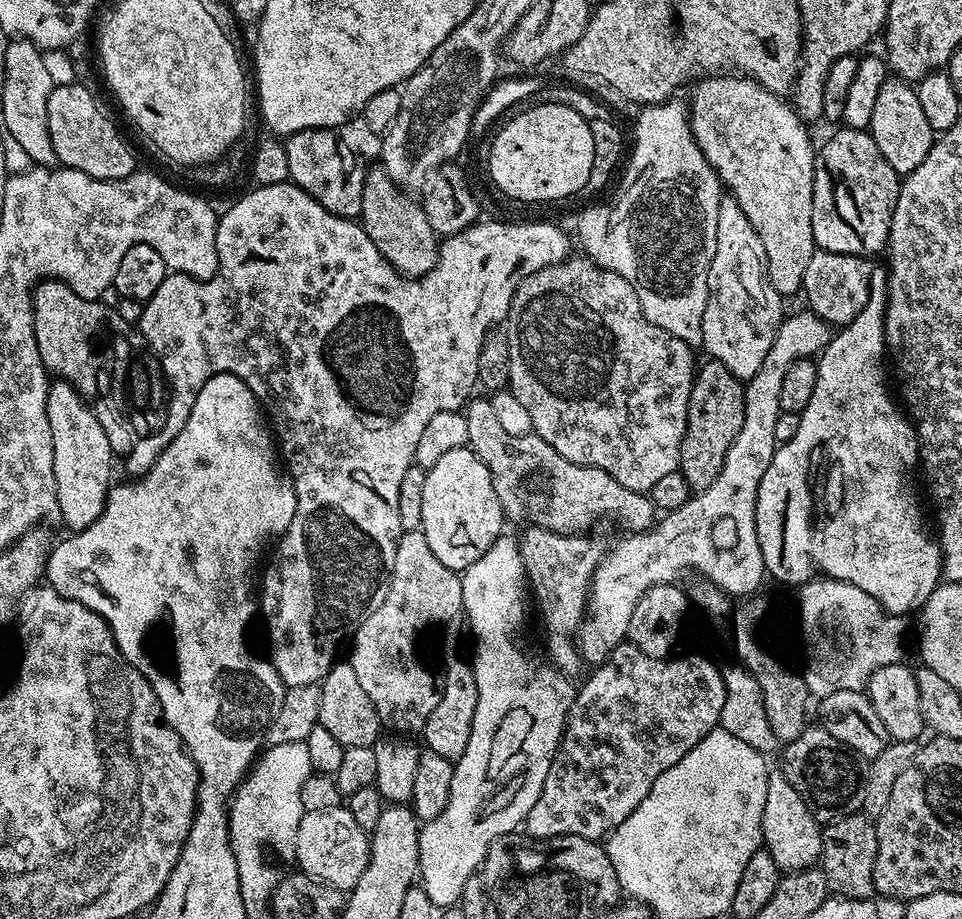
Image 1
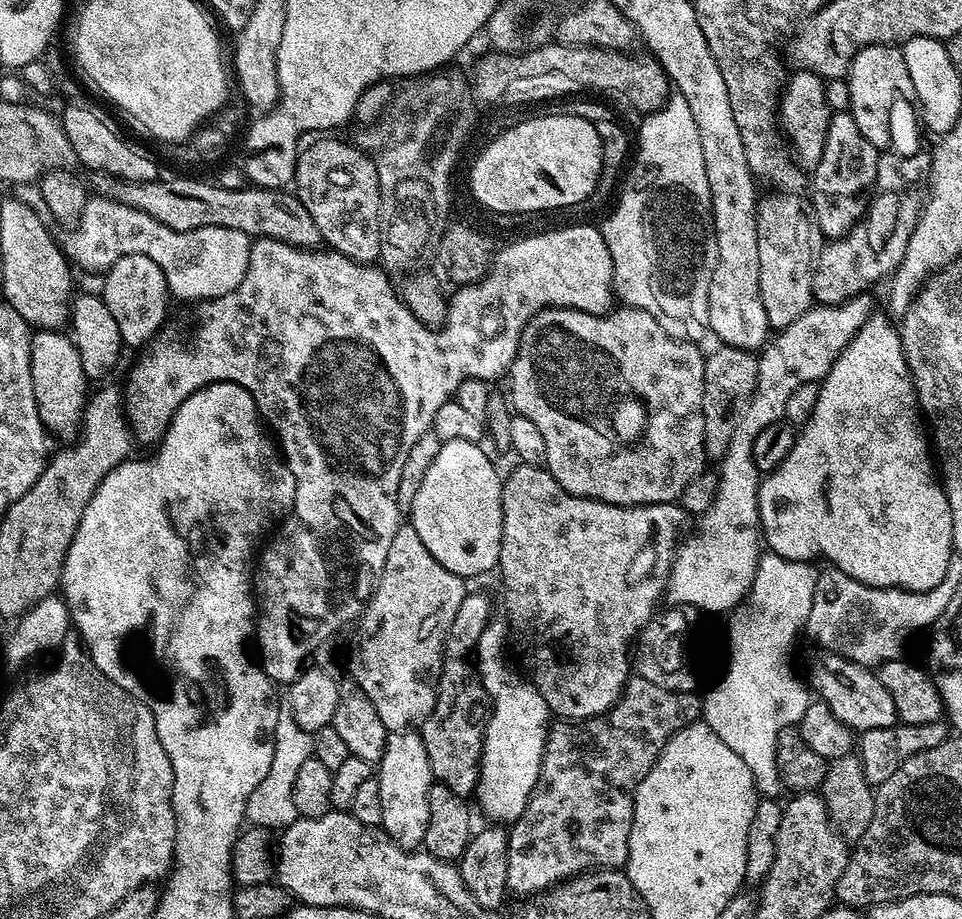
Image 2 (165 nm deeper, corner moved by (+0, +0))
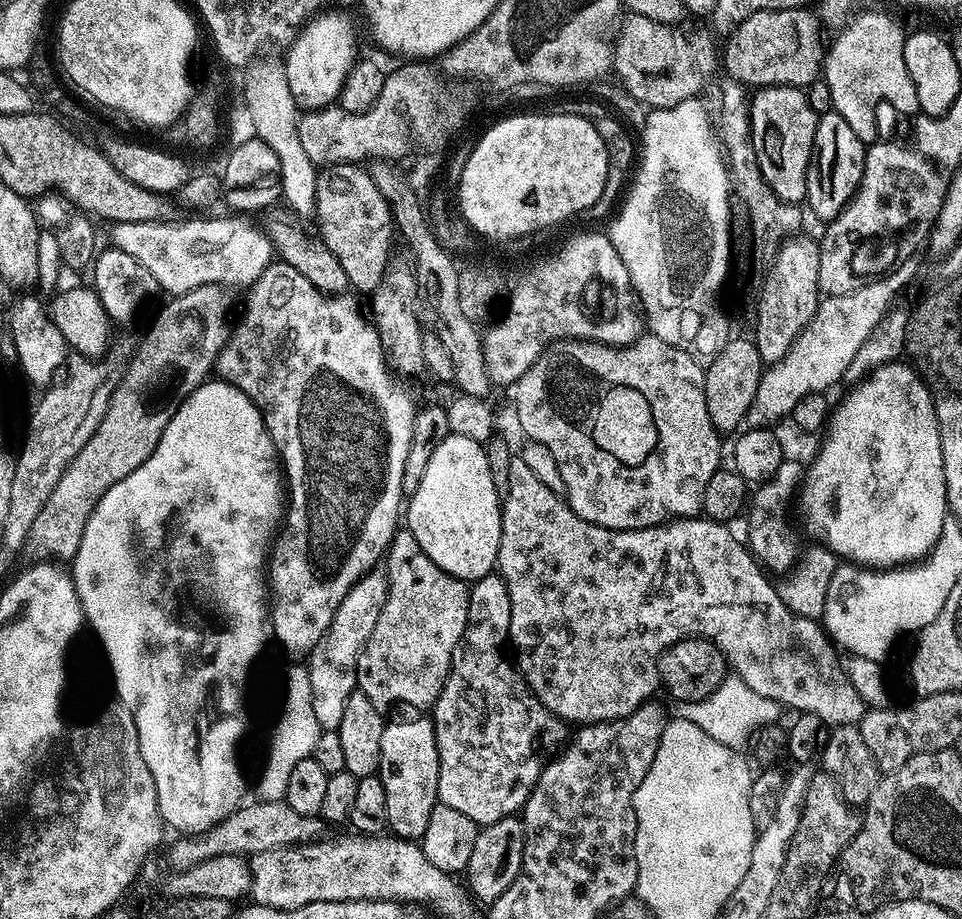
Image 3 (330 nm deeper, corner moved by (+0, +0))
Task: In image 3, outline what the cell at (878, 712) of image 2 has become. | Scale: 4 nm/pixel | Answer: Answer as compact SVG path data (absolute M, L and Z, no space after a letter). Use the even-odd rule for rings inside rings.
M513 458L510 462L510 490L502 498L502 515L500 517L500 549L496 555L496 563L498 565L498 574L506 582L506 590L510 590L510 630L508 635L510 637L511 647L516 647L516 660L520 663L519 675L522 677L524 675L524 680L528 683L528 692L533 696L537 696L542 702L542 706L546 706L555 716L559 716L561 720L565 722L571 722L576 726L583 726L585 724L597 724L603 720L621 720L626 718L630 714L634 714L634 710L638 710L641 704L649 703L653 699L652 696L656 691L661 691L662 685L660 683L660 658L672 648L675 644L679 644L681 640L692 638L699 638L702 640L709 640L714 646L718 646L718 650L724 655L725 660L728 661L728 667L731 669L735 675L740 676L742 682L746 686L754 690L755 693L762 695L763 698L773 699L774 702L783 706L785 709L796 708L797 713L809 712L814 714L819 718L825 725L835 726L840 724L854 724L859 725L860 719L864 716L866 711L866 705L864 704L862 698L858 696L857 690L854 690L854 686L851 685L850 678L843 670L841 664L841 653L835 644L832 643L827 632L824 631L823 627L815 619L810 617L802 617L797 613L791 611L788 608L786 602L780 597L777 585L772 585L770 581L767 580L769 577L766 575L765 569L761 567L755 556L746 547L745 541L740 540L731 532L729 525L727 523L712 520L707 518L685 518L682 520L676 520L669 522L667 524L660 524L654 528L603 528L598 526L594 522L586 522L581 518L580 515L573 508L568 507L567 503L558 495L554 494L548 486L542 486L542 482L538 482L538 478L535 474L530 471L530 466L526 466L526 462L519 458Z

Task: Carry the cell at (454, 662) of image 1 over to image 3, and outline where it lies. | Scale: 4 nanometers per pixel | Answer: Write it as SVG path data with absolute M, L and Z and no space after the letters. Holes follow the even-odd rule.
M489 574L480 580L471 581L468 590L468 629L464 631L459 649L452 656L452 670L446 678L442 694L430 712L440 758L436 799L466 814L466 818L470 818L477 826L493 824L507 816L517 815L528 800L528 793L534 790L545 764L556 759L570 740L569 725L546 706L542 706L537 696L529 695L528 705L524 708L524 789L522 792L508 792L508 788L516 784L516 755L520 752L515 738L508 733L508 708L504 705L508 696L515 694L517 680L504 665L504 644L506 648L510 640L511 605L510 590L506 590L506 582L499 574Z

